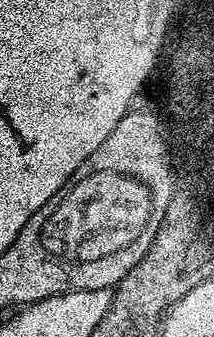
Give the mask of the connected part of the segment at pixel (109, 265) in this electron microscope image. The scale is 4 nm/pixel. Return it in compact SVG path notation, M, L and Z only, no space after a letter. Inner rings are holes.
M126 114L106 137L105 142L86 159L85 163L82 163L82 167L59 189L57 195L52 196L30 217L28 223L32 225L36 217L44 217L44 225L48 225L48 217L52 217L52 213L56 213L56 209L60 209L60 205L64 205L64 201L68 201L68 197L72 197L72 193L76 193L76 189L80 189L80 185L88 181L88 177L98 177L99 173L104 173L104 177L124 177L124 181L136 181L136 185L140 185L140 189L148 193L148 217L144 217L144 225L140 225L140 233L136 233L136 237L132 237L128 245L120 245L120 249L112 249L108 257L96 257L96 261L76 261L72 269L84 269L84 273L92 273L92 277L117 277L120 281L124 277L124 269L133 265L132 261L140 257L142 249L150 241L158 225L158 219L166 207L168 196L174 192L170 185L170 171L168 171L160 131L152 117L148 115L131 117Z

